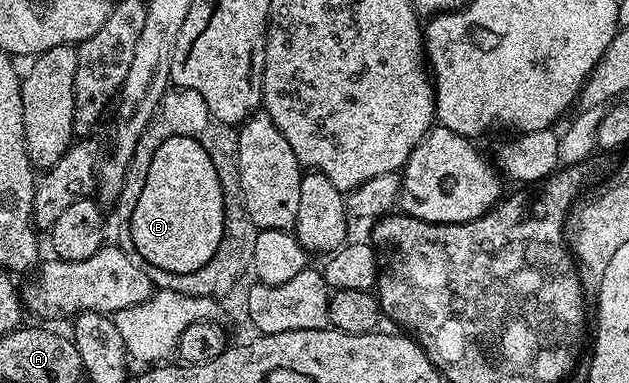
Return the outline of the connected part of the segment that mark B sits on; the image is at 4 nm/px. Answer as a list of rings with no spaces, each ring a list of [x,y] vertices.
[[[172,136],[156,148],[156,156],[152,156],[152,164],[148,167],[148,176],[141,192],[136,208],[129,214],[128,229],[132,236],[132,244],[136,244],[138,258],[145,264],[156,264],[156,268],[164,268],[164,272],[191,274],[212,256],[216,256],[216,248],[220,248],[220,240],[224,232],[224,200],[220,188],[220,176],[216,176],[216,164],[212,164],[212,156],[204,152],[204,148],[195,138],[188,136]]]

